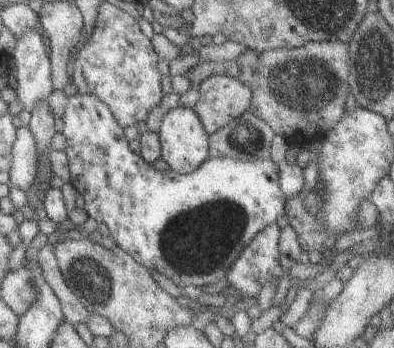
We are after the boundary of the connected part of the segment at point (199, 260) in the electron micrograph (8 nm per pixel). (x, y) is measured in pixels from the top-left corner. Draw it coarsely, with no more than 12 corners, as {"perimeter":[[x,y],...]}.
{"perimeter":[[94,95],[61,119],[69,183],[114,245],[219,283],[283,214],[269,158],[159,171]]}

